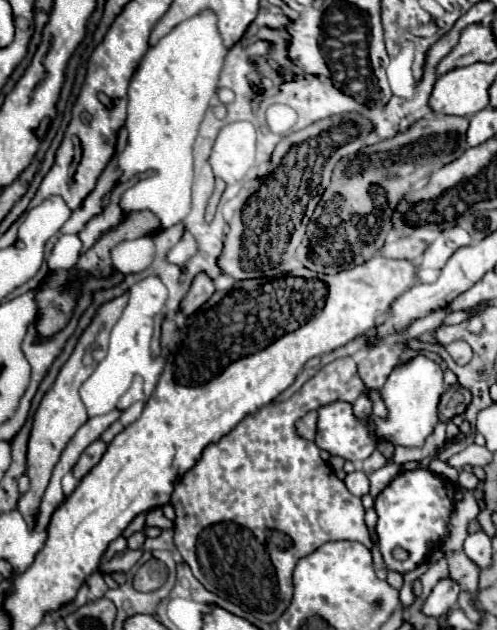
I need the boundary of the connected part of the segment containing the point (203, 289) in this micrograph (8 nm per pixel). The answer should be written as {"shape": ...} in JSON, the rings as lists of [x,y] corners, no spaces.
{"shape":[[[198,274],[188,290],[188,294],[182,298],[180,302],[180,312],[184,316],[190,316],[192,312],[196,312],[210,296],[214,294],[214,284],[206,274]]]}

